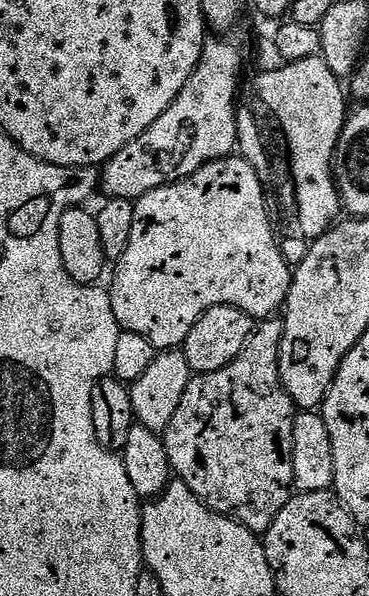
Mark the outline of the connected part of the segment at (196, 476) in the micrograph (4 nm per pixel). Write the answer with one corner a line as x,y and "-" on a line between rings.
274,315
266,317
254,328
253,337
247,339
247,347
239,351
239,355
227,367
223,367
214,373
199,373
194,375
190,381
187,391
183,391
183,403
179,403
179,411
175,411
171,423
165,428
163,440
167,459
171,463
174,474
186,485
188,489
198,497
208,509
214,509
225,517
230,517
233,521
239,522
243,527
247,527
251,532
258,535
268,533
271,523
283,511
287,504
293,488
293,418
295,416
295,406
289,400
287,391
281,386
281,344
283,343
283,331
285,322
280,316

